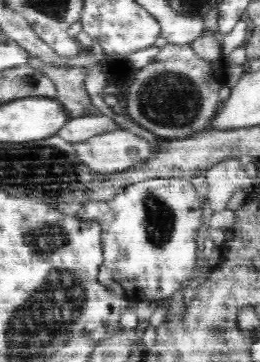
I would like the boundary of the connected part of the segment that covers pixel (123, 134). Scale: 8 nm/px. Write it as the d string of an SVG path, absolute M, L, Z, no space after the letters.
M113 130L95 134L85 142L75 142L73 148L77 158L95 177L123 173L132 166L148 161L151 144L130 130Z

